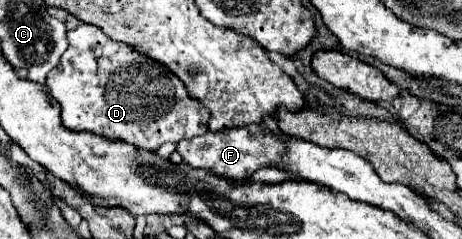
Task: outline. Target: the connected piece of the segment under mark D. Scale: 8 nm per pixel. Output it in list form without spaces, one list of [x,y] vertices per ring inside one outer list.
[[[86,23],[74,31],[68,31],[68,43],[70,45],[60,57],[60,63],[50,71],[46,81],[50,97],[58,101],[62,109],[62,123],[66,129],[90,131],[106,139],[120,139],[134,145],[136,149],[146,151],[156,151],[164,143],[178,143],[208,131],[210,111],[202,105],[202,101],[198,103],[198,99],[188,95],[184,83],[166,65],[126,43],[112,41],[102,33],[102,29]]]

